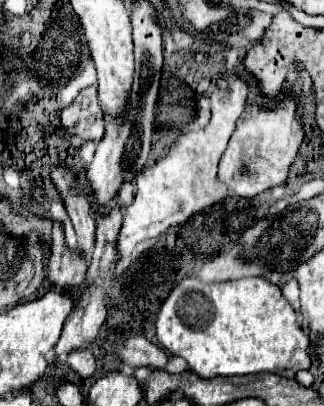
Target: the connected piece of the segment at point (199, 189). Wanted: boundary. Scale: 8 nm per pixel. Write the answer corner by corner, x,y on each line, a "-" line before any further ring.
227,69
219,75
217,79
217,87
215,91
211,93
211,107
213,107
213,117
211,121
207,123
205,129
201,131
189,131
185,135
181,135
169,149
169,153
157,161
155,165
151,167
145,167
141,169
141,175
135,177
135,183
137,183
137,197
135,201
125,209
125,217
123,217
123,225
119,229
119,235
117,235
117,261
121,261
123,257
131,255
131,251
145,239
155,239
159,237
161,233
165,233
171,225
181,225
185,223
191,215
215,205
215,203
221,203
227,199
227,187
217,179
217,163
223,155
223,151
227,149
227,143
235,131
235,123
237,123
237,117
243,113
245,109
245,103
247,103
247,93
249,93
249,83
243,81
235,71

